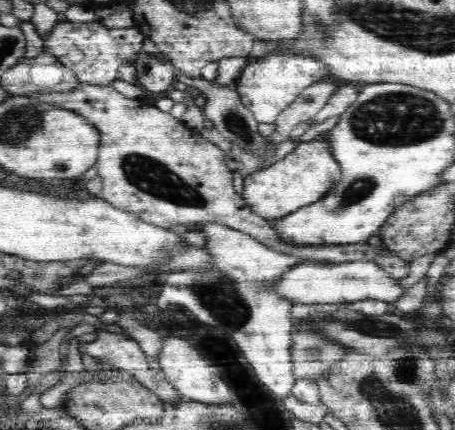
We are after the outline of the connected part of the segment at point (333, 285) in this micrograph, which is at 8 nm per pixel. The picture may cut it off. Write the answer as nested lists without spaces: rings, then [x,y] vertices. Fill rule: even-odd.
[[[373,259],[371,260],[351,260],[338,265],[312,265],[302,262],[289,271],[277,283],[277,291],[282,293],[287,300],[294,301],[295,304],[341,304],[342,302],[357,303],[357,301],[367,301],[375,299],[383,301],[393,308],[402,294],[409,290],[399,285],[397,279],[387,275]]]

